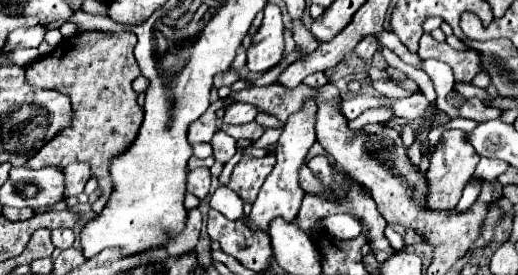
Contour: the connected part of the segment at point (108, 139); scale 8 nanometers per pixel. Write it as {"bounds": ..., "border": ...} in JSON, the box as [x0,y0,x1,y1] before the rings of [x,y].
{"bounds":[27,31,143,213],"border":[[[85,31],[99,33],[99,39],[87,37],[71,37],[65,39],[51,57],[41,57],[39,61],[27,67],[29,85],[37,85],[43,89],[57,89],[67,95],[73,103],[73,123],[61,135],[51,139],[35,157],[27,161],[31,169],[41,167],[65,167],[75,161],[91,163],[93,175],[99,179],[99,187],[105,191],[105,201],[95,203],[95,213],[105,209],[113,183],[109,177],[109,161],[119,157],[137,137],[143,111],[137,105],[137,93],[131,89],[131,83],[141,75],[137,69],[137,61],[133,57],[133,49],[137,37],[133,33],[111,33],[111,31]]]}

